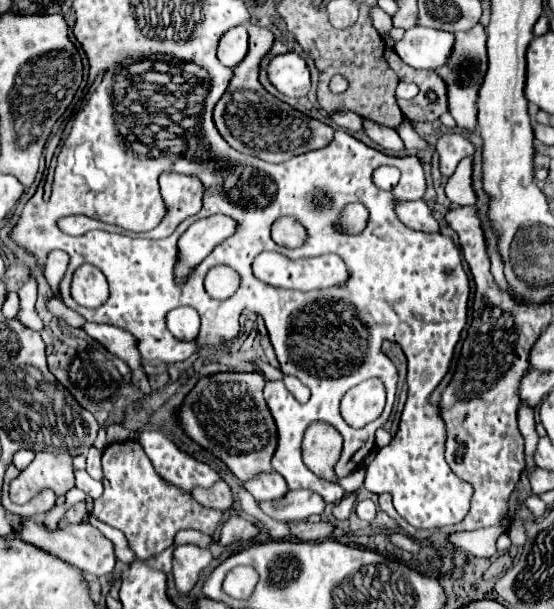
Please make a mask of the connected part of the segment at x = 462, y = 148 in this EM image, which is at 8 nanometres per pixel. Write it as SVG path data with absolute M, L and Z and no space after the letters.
M449 132L437 140L437 154L439 154L439 170L443 176L451 176L463 156L475 152L475 144L469 142L465 136Z

